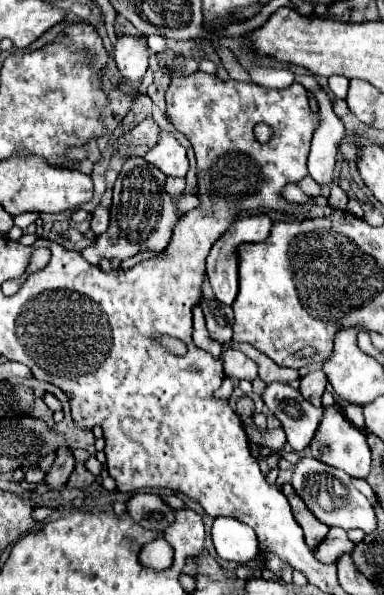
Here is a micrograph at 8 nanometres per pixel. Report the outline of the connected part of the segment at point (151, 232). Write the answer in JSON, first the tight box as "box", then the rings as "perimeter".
{"box":[82,157,198,265],"perimeter":[[[130,157],[126,159],[114,183],[110,227],[106,233],[96,237],[94,245],[82,251],[82,257],[92,265],[100,265],[102,259],[124,261],[142,251],[162,253],[170,241],[172,229],[178,223],[178,219],[190,209],[194,209],[196,205],[198,205],[196,195],[182,195],[180,201],[174,201],[166,193],[166,175],[158,171],[158,167],[146,163],[144,157]]]}

